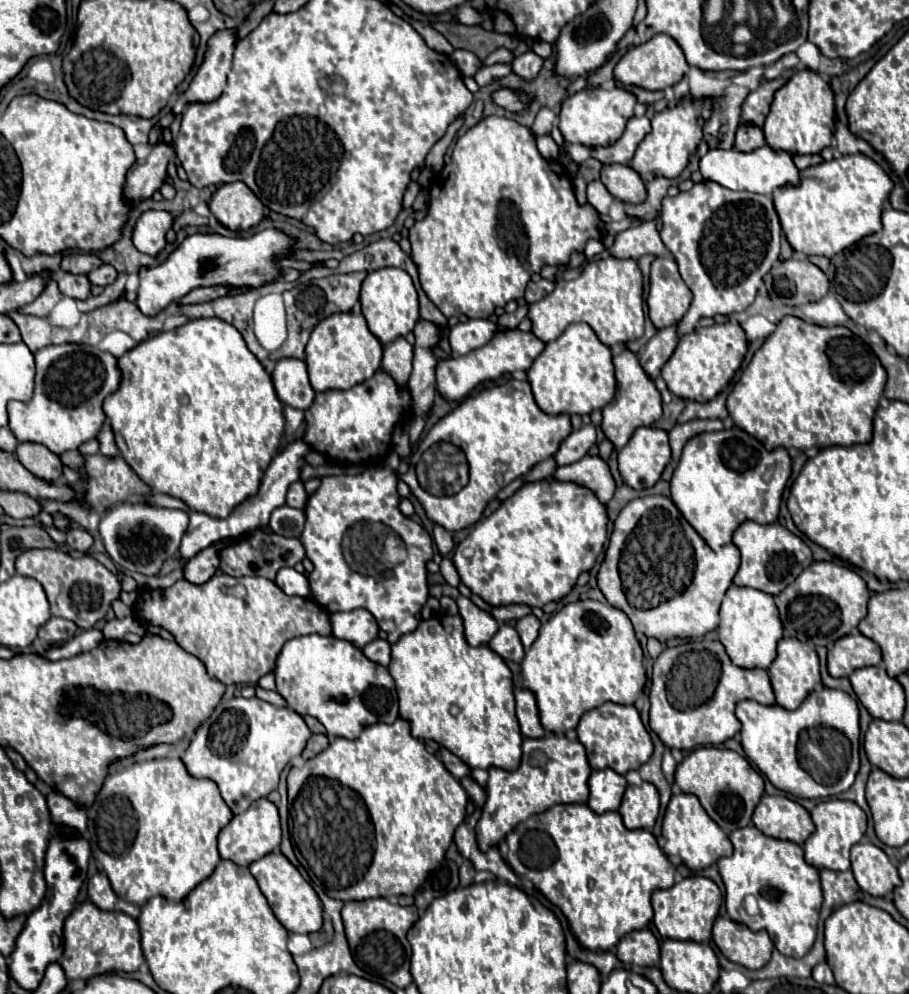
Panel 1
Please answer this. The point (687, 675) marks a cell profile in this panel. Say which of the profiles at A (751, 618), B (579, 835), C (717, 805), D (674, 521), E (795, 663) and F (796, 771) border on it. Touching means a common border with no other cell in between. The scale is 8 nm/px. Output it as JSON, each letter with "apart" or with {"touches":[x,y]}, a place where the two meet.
{"A":{"touches":[738,665]},"B":"apart","C":{"touches":[702,746]},"D":{"touches":[693,638]},"E":{"touches":[771,686]},"F":{"touches":[747,699]}}

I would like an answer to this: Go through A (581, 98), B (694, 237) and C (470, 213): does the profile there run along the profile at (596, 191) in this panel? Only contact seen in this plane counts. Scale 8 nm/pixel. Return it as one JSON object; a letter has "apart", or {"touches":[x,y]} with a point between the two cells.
{"A":"apart","B":"apart","C":{"touches":[594,208]}}

